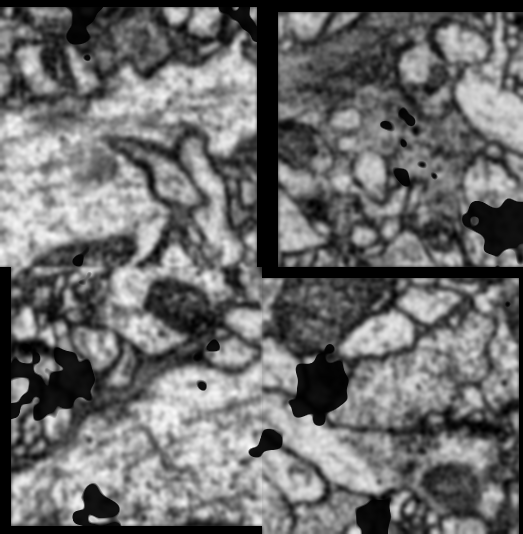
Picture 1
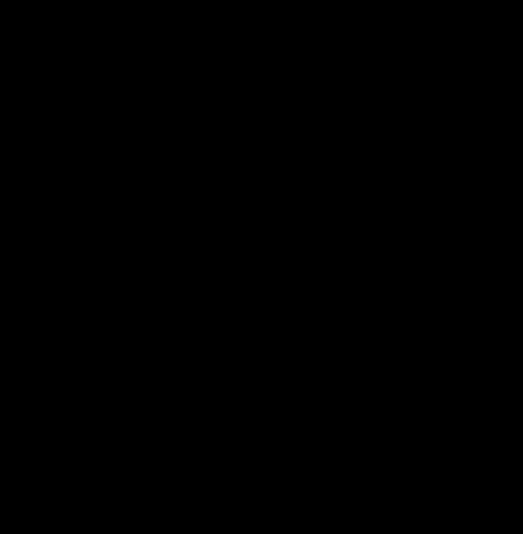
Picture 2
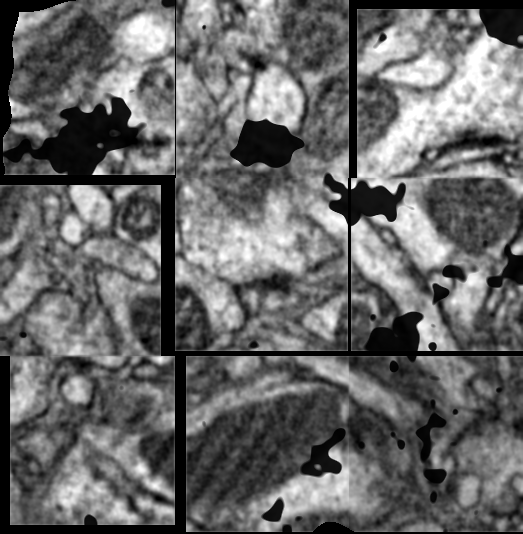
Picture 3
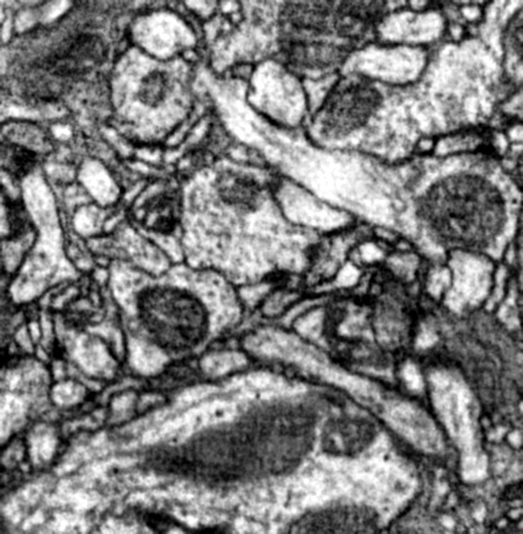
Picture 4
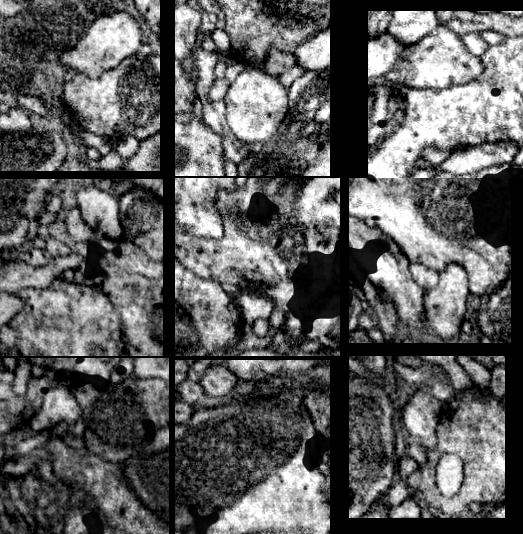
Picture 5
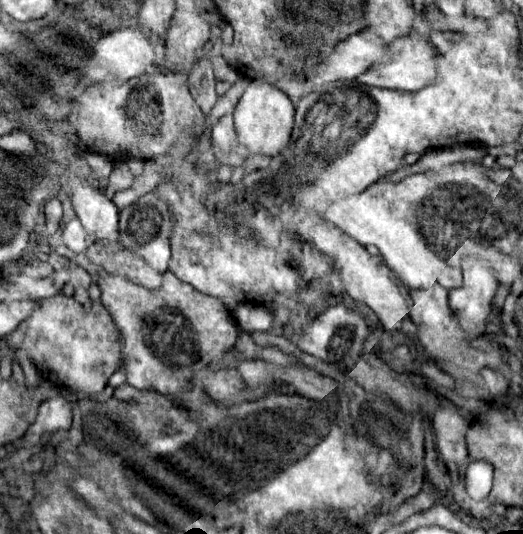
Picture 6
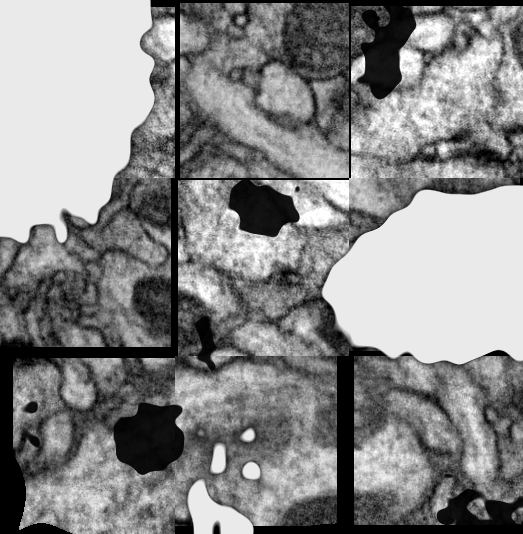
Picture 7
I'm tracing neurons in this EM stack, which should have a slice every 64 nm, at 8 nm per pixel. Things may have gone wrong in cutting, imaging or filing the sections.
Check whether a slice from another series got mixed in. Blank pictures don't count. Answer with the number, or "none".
none

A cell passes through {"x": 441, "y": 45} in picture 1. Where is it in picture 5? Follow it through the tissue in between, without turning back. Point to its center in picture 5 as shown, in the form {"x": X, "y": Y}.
{"x": 110, "y": 39}

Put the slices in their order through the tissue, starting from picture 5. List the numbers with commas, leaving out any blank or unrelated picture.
5, 6, 3, 4, 7, 1

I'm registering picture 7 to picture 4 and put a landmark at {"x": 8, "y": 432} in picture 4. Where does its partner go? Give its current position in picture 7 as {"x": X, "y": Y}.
{"x": 20, "y": 433}

